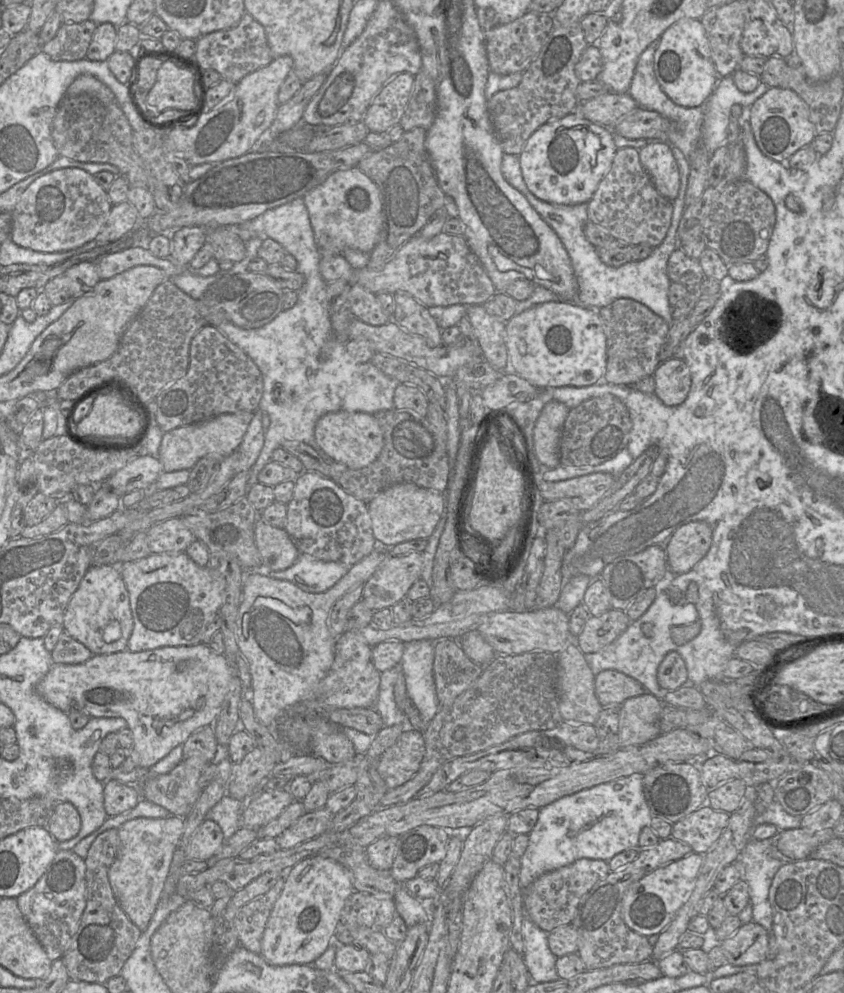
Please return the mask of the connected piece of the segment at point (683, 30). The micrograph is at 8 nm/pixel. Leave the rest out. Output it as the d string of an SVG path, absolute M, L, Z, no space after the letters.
M683 18L664 31L654 54L654 72L662 90L675 104L694 108L706 102L713 93L719 77L700 19Z

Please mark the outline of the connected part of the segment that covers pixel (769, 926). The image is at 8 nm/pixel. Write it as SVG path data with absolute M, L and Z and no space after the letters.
M751 838L739 859L743 865L743 880L748 885L752 904L752 922L760 924L769 935L767 959L774 959L778 954L776 936L773 931L773 912L769 902L769 890L773 878L784 862L770 856L770 839Z

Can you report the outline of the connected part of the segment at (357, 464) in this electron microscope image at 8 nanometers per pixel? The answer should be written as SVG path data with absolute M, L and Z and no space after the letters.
M365 412L327 413L317 421L314 435L326 456L351 469L361 469L371 464L379 456L384 445L383 433L376 417Z

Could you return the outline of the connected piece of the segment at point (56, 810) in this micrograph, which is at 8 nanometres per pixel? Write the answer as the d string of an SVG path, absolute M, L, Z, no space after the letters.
M60 802L52 808L45 827L58 843L68 841L80 832L81 817L72 803Z

